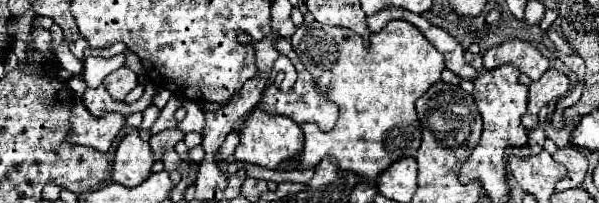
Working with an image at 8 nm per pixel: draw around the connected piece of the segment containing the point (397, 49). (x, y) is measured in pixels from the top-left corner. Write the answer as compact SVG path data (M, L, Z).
M393 20L379 34L371 36L371 42L367 48L363 44L363 38L350 29L314 21L308 26L305 24L299 26L295 36L291 36L291 44L301 64L315 78L315 82L325 92L325 96L339 106L339 120L335 128L327 134L319 132L315 124L303 124L305 148L303 148L301 160L289 162L287 170L315 168L327 154L331 154L337 158L341 170L349 170L359 174L361 178L375 180L395 160L417 154L419 142L421 142L421 130L419 130L419 118L415 112L415 102L435 82L441 80L441 72L445 70L443 56L419 32L419 28L415 28L405 20Z

